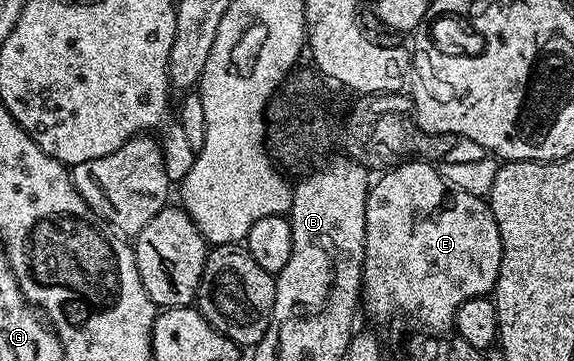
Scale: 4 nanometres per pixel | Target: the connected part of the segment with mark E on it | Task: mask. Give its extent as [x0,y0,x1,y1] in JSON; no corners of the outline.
[361,159,501,331]

